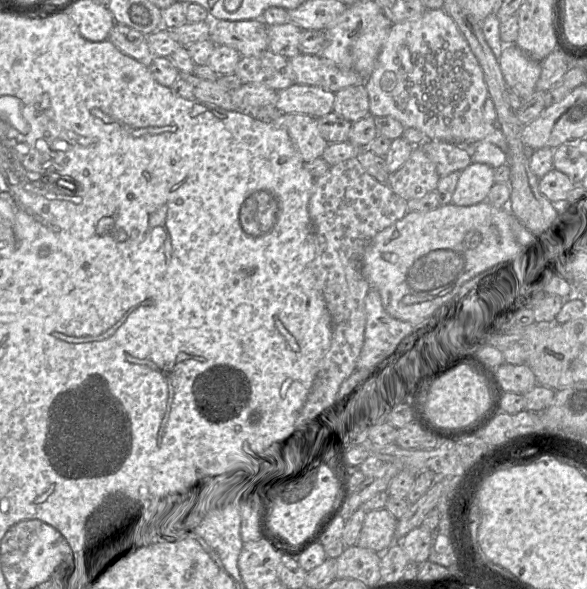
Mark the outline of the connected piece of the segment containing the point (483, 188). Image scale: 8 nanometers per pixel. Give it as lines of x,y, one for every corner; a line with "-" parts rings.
471,162
459,173
451,203
469,206
483,202
493,185
493,168
484,163

